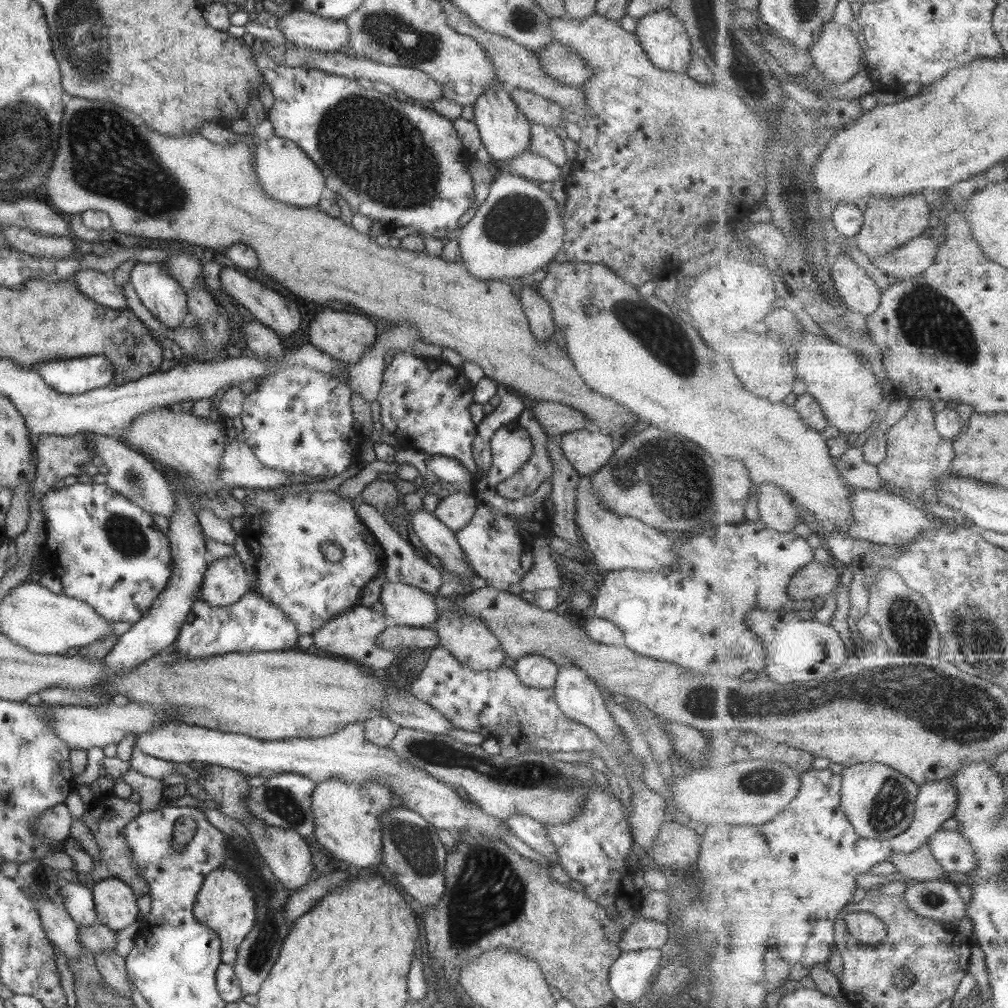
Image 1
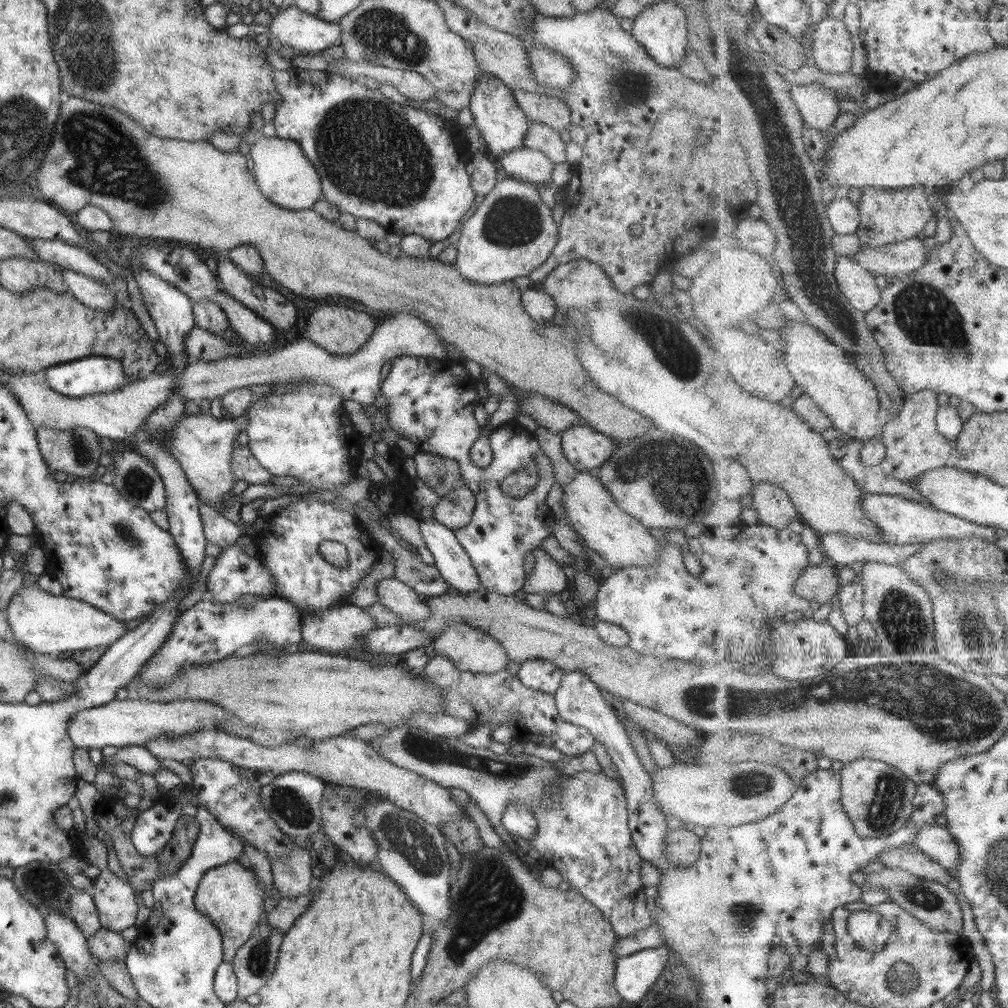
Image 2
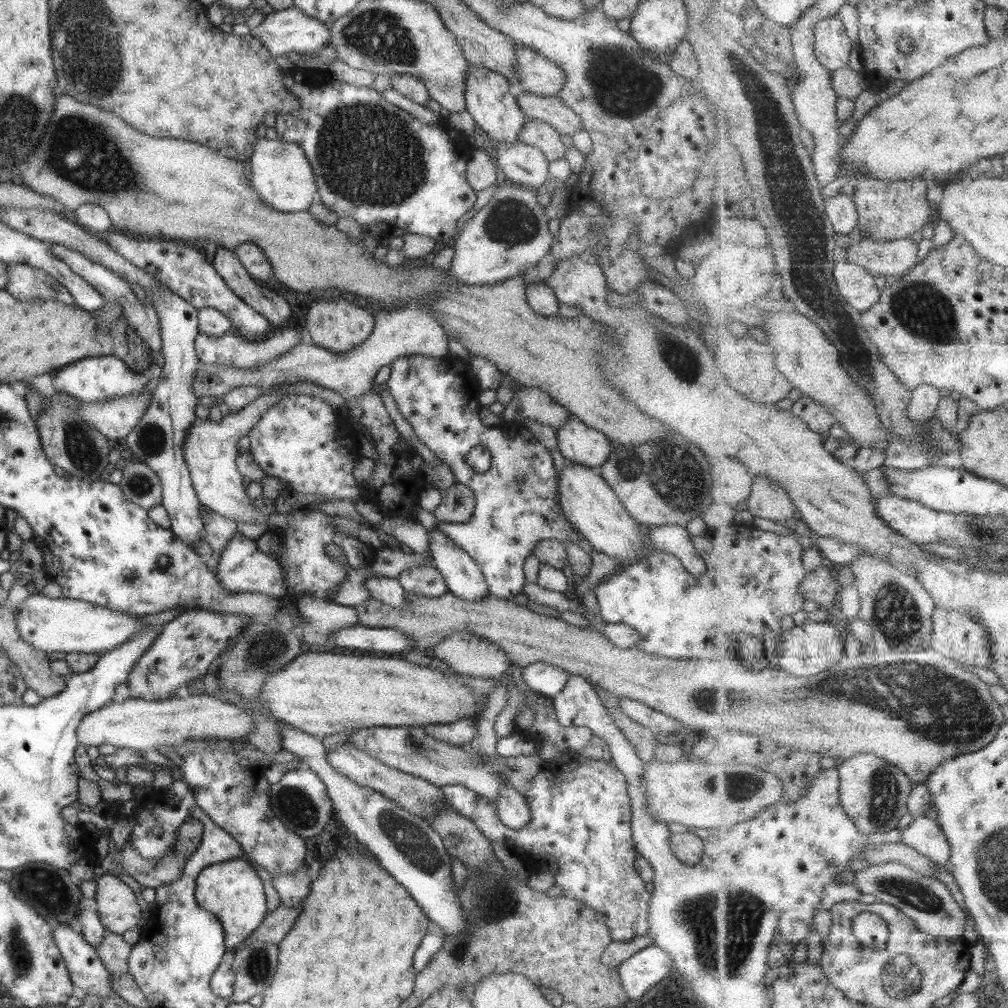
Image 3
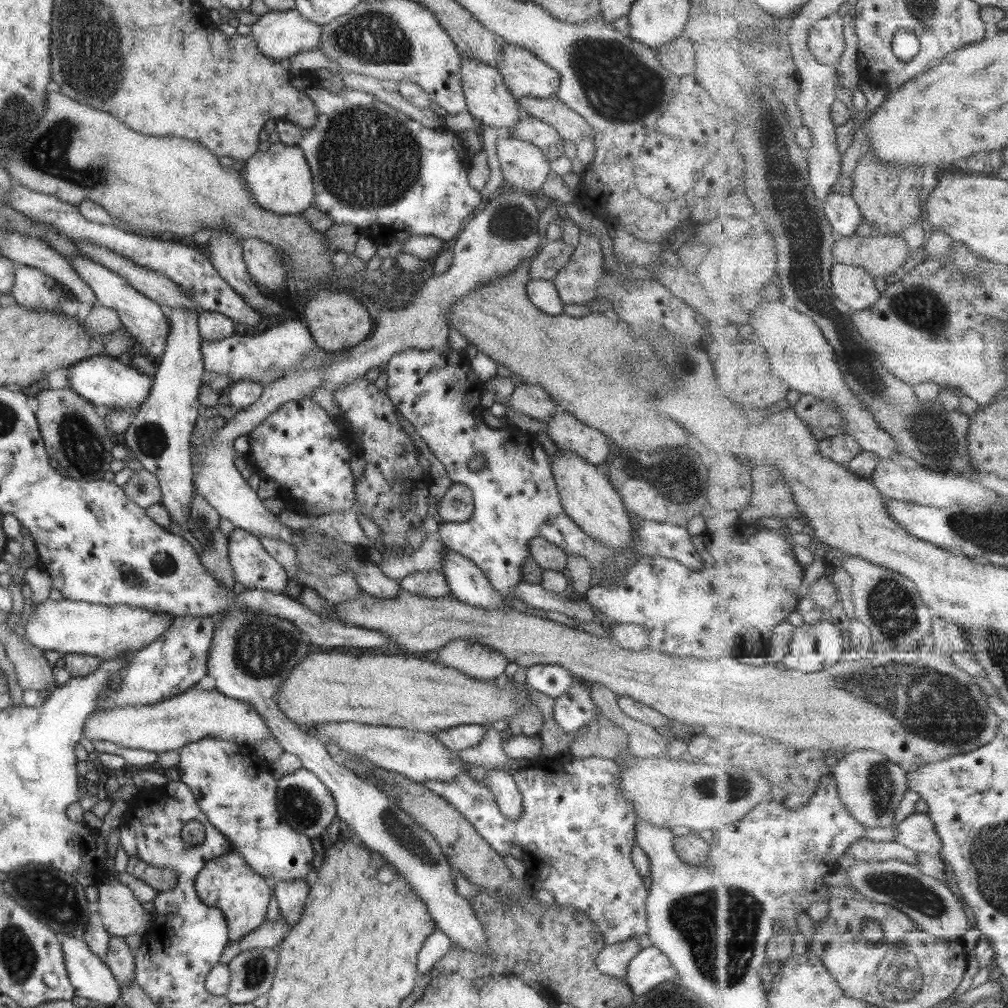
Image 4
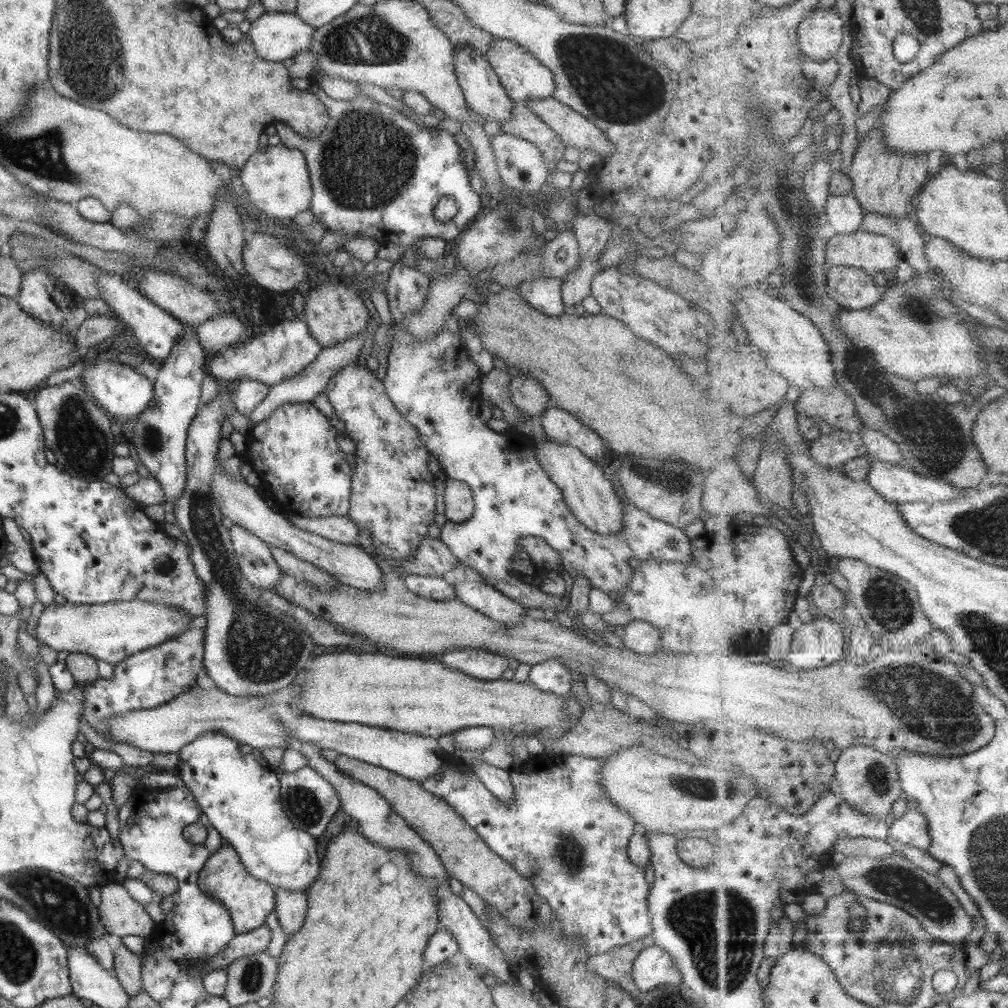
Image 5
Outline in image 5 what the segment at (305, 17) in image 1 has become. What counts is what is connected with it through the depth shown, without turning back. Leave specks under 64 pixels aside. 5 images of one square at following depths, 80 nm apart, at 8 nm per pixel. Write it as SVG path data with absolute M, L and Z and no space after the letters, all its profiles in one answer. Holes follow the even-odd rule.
M264 13L250 23L245 35L251 41L255 54L267 62L281 63L285 58L291 58L300 51L310 47L313 28L301 21L296 14Z

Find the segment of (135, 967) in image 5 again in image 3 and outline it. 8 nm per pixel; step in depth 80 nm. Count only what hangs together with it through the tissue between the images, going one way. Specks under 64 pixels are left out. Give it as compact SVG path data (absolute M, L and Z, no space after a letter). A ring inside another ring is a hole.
M105 932L95 950L111 975L121 975L128 972L128 956L131 947L123 941L121 935Z

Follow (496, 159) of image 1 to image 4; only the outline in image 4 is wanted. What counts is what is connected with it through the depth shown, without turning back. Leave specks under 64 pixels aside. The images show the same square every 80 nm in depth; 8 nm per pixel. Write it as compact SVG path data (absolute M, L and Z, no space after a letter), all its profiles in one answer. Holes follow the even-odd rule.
M460 57L459 80L466 110L481 126L496 128L502 135L506 135L506 131L515 126L519 116L517 100L507 90L495 67L480 60Z

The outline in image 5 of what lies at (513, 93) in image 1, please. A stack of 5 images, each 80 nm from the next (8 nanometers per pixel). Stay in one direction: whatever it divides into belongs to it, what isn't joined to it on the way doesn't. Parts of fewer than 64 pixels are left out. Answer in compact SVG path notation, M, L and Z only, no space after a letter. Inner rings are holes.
M549 96L537 101L521 102L566 144L575 146L579 151L591 150L599 156L612 154L612 142L591 121L573 112L562 102Z

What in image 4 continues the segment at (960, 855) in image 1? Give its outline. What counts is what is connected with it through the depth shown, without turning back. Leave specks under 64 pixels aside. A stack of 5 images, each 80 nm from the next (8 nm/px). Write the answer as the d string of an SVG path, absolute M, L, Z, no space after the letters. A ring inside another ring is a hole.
M911 813L907 818L894 827L895 841L915 851L925 852L935 858L940 858L943 853L943 839L936 828L933 819L926 813Z

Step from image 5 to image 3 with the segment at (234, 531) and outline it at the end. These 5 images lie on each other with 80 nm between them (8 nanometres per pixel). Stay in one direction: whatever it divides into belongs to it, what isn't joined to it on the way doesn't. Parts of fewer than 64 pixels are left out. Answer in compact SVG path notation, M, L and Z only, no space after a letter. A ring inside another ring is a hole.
M235 533L220 553L215 576L222 589L228 593L261 593L271 598L281 599L286 592L282 570L277 560L257 550L253 539Z

